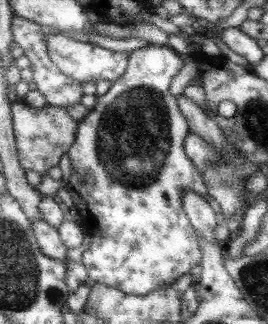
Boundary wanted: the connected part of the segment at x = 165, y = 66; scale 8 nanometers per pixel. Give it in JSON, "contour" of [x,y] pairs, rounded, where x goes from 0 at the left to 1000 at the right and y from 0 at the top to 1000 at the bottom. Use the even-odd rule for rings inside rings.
{"contour":[[[567,133],[507,151],[489,160],[481,176],[481,198],[463,228],[444,244],[425,250],[425,259],[410,265],[410,275],[388,293],[362,293],[358,324],[343,340],[310,364],[295,370],[291,395],[284,398],[284,420],[269,448],[254,460],[254,488],[261,488],[265,525],[261,549],[239,562],[239,577],[254,586],[250,620],[272,630],[287,642],[291,664],[313,688],[317,713],[340,725],[336,756],[321,765],[321,775],[306,787],[306,815],[321,827],[321,843],[340,870],[369,873],[373,880],[410,883],[414,889],[448,895],[466,907],[560,907],[575,895],[593,895],[604,886],[627,886],[653,880],[664,855],[683,846],[709,846],[709,833],[720,824],[739,821],[750,809],[754,784],[746,769],[746,750],[739,750],[739,728],[728,719],[728,707],[713,694],[705,673],[687,654],[679,636],[679,596],[694,586],[724,586],[754,605],[754,617],[776,623],[799,654],[821,664],[825,642],[776,599],[776,580],[761,568],[761,549],[746,537],[746,525],[731,519],[731,506],[694,481],[687,463],[690,426],[705,417],[705,383],[698,364],[672,346],[664,333],[660,306],[634,287],[634,259],[642,259],[642,241],[687,210],[687,179],[657,164],[642,145]],[[306,528],[328,528],[336,534],[336,562],[306,562],[295,537]]]}

